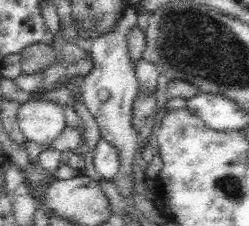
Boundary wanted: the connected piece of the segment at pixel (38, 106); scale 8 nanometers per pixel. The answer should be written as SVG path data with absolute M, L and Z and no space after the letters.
M35 99L19 104L17 120L27 140L45 145L51 143L66 128L64 108L48 100Z

